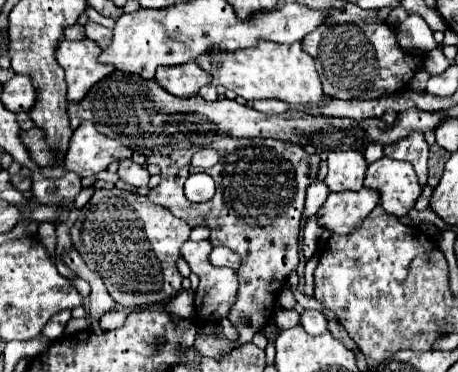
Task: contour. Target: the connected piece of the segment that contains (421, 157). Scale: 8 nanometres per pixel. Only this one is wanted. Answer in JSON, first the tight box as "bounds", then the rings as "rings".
{"bounds":[384,133,428,185],"rings":[[[410,133],[408,137],[386,145],[384,147],[384,155],[390,159],[402,159],[414,165],[416,175],[420,185],[426,185],[428,179],[428,143],[424,141],[422,133]]]}

